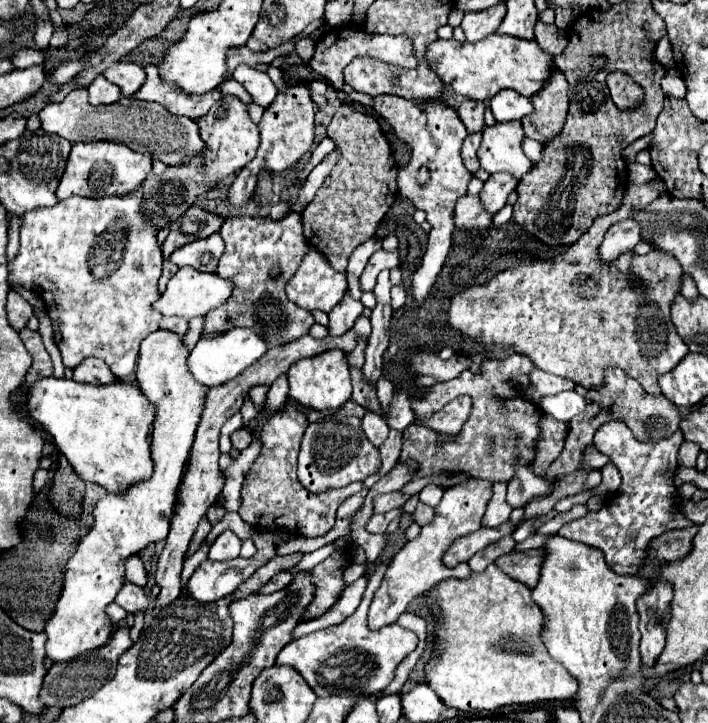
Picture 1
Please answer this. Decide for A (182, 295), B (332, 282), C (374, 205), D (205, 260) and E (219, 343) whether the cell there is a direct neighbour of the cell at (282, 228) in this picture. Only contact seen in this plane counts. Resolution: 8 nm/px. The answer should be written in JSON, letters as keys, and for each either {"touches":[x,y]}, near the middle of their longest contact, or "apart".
{"A":{"touches":[228,297]},"B":{"touches":[290,279]},"C":{"touches":[302,229]},"D":{"touches":[223,250]},"E":{"touches":[254,332]}}

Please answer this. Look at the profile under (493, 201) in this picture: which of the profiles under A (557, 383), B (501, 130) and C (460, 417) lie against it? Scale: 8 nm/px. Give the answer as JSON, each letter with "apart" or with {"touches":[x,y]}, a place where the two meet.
{"A":"apart","B":{"touches":[507,173]},"C":"apart"}

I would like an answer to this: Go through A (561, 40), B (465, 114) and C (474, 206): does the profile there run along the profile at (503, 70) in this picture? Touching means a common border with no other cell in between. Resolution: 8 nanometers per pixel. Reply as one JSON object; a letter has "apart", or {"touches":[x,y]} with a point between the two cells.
{"A":{"touches":[543,48]},"B":{"touches":[477,99]},"C":"apart"}

